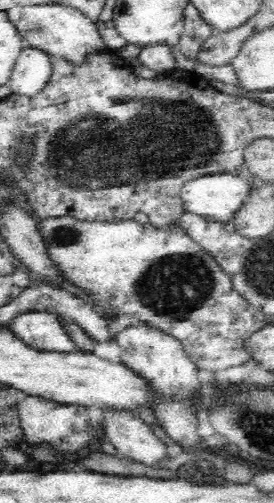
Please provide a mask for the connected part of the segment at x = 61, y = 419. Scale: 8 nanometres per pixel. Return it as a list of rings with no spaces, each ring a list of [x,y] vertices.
[[[27,396],[16,405],[16,410],[24,431],[24,439],[29,443],[48,441],[55,447],[58,445],[61,451],[80,453],[87,450],[93,439],[93,425],[87,415],[87,405],[57,403],[39,396]]]

